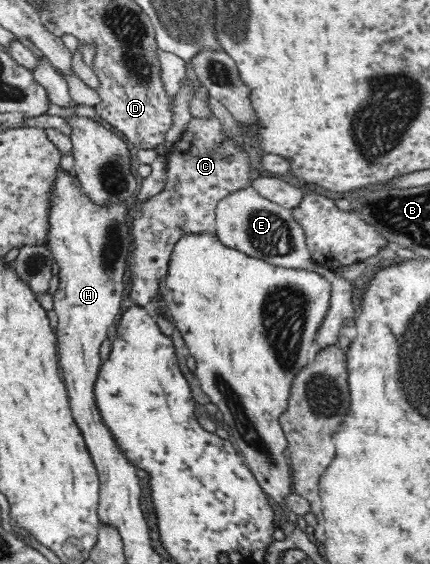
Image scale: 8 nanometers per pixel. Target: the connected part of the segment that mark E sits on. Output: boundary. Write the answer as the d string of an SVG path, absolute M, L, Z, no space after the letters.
M252 187L232 192L216 208L215 233L224 247L234 248L247 256L284 268L314 271L318 266L308 249L306 233L290 212L264 198Z

